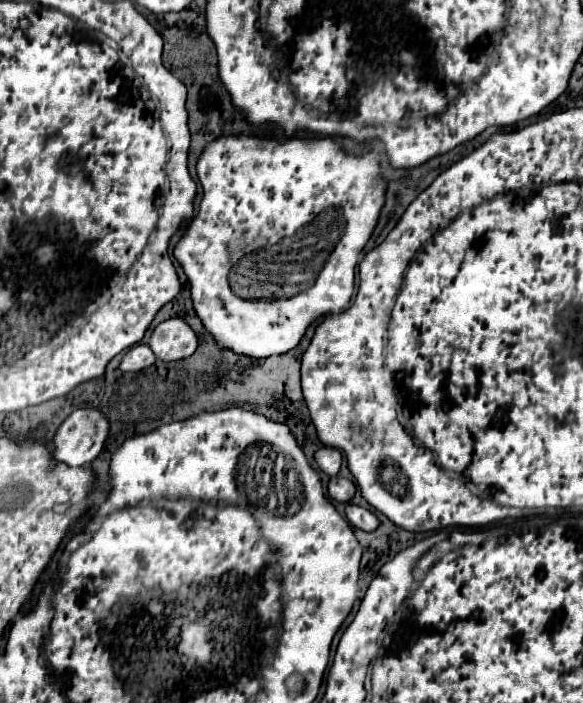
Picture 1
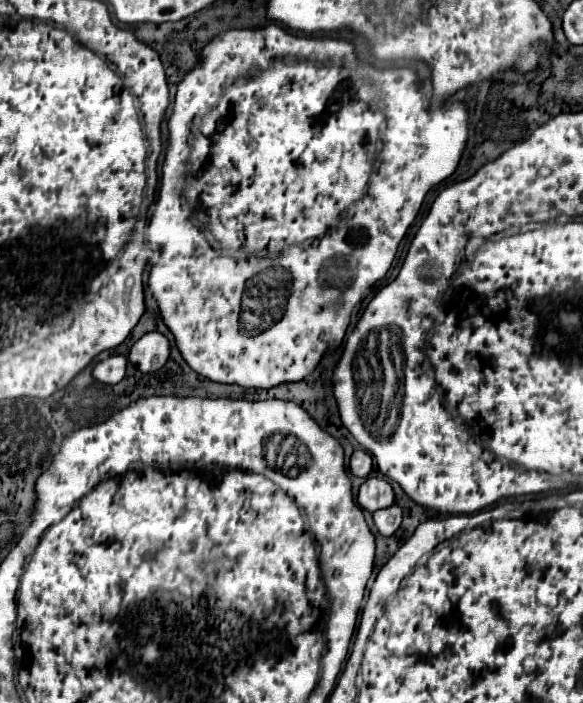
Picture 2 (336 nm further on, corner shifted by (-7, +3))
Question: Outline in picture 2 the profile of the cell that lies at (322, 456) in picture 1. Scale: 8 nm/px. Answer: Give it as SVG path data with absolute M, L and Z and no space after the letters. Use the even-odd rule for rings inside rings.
M354 451L350 457L350 473L366 479L370 471L372 471L372 457L366 451Z

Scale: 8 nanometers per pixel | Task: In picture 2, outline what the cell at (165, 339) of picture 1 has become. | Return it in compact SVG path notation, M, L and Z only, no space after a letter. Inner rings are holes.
M150 331L134 343L128 359L138 371L154 373L166 365L166 361L170 359L170 349L172 343L166 335L162 335L160 331Z

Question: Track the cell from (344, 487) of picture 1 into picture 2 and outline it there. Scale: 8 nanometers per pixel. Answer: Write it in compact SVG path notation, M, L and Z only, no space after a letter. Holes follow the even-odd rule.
M368 477L358 489L358 503L362 509L374 513L376 509L390 507L394 503L392 487L384 479Z

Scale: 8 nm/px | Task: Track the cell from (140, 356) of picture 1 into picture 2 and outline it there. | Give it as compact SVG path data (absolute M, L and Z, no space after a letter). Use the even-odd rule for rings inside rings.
M114 355L114 357L108 357L104 361L100 361L94 369L92 369L92 375L94 379L98 379L100 383L108 383L108 385L116 385L124 379L126 375L126 363L128 359L124 355Z

